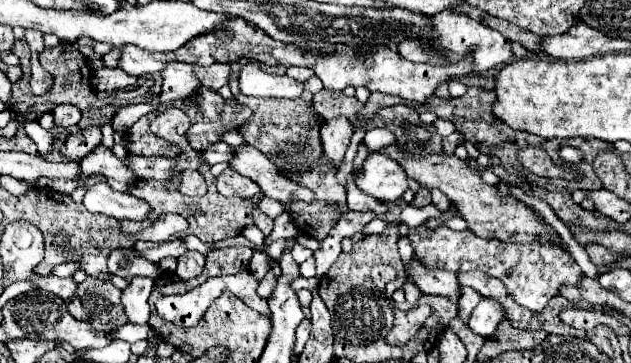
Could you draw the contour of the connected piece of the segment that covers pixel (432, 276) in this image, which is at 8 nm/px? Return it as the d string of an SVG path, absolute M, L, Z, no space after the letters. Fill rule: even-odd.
M415 259L409 265L409 273L421 291L425 291L429 295L443 295L457 305L457 299L461 295L461 291L459 291L461 283L457 279L457 273L453 273L453 271L425 271L425 267L421 267L421 263L417 263Z

